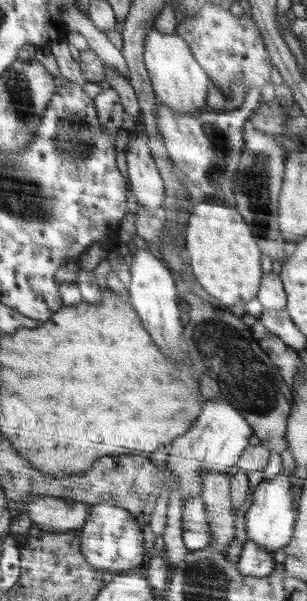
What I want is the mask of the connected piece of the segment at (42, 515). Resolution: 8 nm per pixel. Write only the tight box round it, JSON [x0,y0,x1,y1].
[22,496,91,533]

